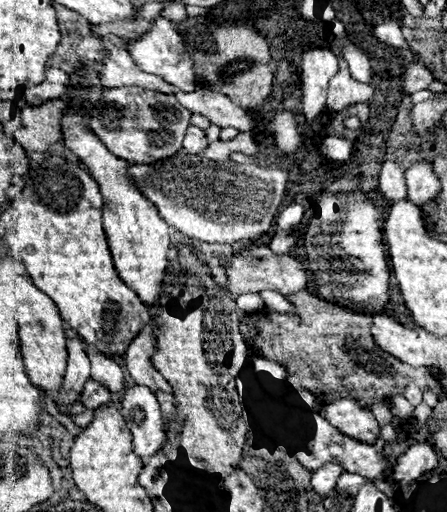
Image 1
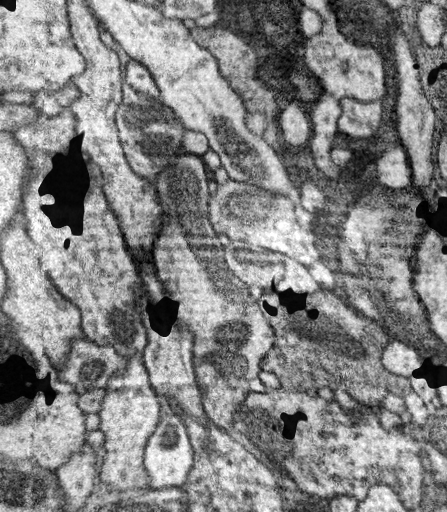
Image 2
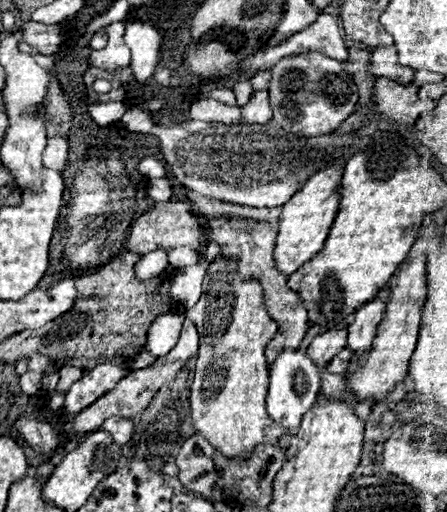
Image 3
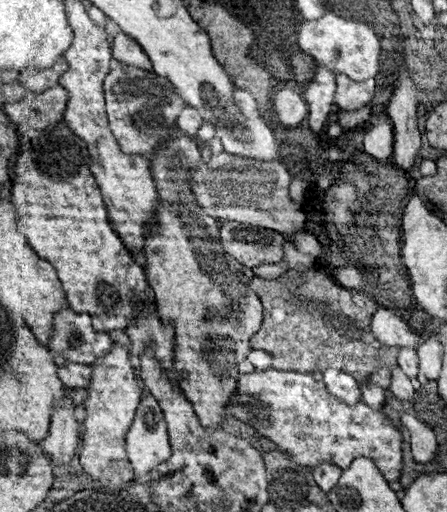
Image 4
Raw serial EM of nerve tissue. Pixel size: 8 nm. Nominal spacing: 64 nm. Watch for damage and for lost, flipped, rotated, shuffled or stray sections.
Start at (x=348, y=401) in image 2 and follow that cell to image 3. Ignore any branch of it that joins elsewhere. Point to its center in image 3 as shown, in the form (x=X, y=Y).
(x=84, y=393)

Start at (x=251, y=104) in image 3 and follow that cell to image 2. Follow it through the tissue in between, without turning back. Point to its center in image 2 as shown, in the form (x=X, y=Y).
(x=195, y=143)

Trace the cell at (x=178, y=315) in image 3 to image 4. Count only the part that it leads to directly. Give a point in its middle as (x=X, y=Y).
(x=262, y=360)

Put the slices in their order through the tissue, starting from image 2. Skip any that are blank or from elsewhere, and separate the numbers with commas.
2, 4, 1, 3

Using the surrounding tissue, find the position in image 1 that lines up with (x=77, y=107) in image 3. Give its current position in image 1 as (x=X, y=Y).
(x=370, y=142)

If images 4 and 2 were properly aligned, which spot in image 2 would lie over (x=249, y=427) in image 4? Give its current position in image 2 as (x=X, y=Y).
(x=263, y=447)

